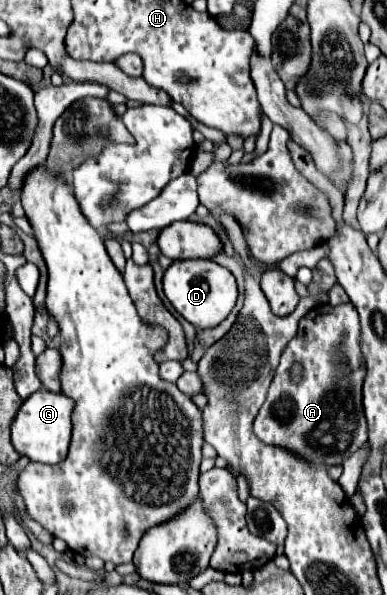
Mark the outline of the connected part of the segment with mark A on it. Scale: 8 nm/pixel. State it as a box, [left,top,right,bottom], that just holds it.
[254,302,368,468]

